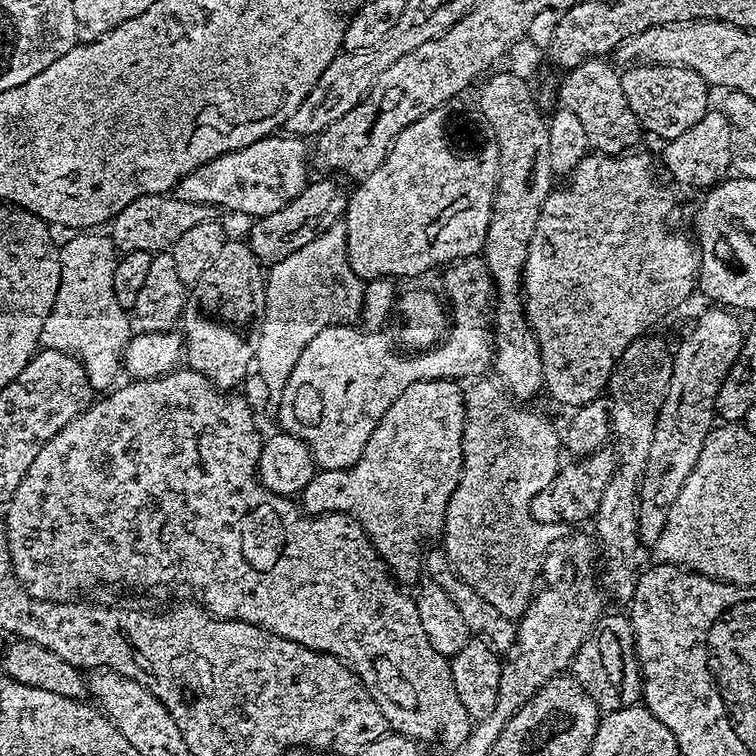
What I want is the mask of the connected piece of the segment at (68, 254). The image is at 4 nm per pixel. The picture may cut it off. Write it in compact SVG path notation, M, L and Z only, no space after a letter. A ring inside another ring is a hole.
M72 234L65 244L59 245L60 285L56 304L46 318L40 338L45 345L56 348L59 352L70 352L73 356L77 356L84 363L93 389L97 393L104 394L117 383L116 375L121 375L124 351L128 349L128 341L133 339L134 324L126 309L118 306L118 298L114 298L114 270L118 249L113 244L111 235L96 235L100 234Z

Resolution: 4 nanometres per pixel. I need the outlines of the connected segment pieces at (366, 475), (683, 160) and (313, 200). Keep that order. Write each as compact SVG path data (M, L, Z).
M423 380L422 382L413 382L410 386L406 386L406 390L402 390L402 394L398 394L398 398L394 398L390 410L386 410L386 414L382 414L378 426L374 426L374 434L370 434L370 442L366 442L366 450L362 450L362 458L358 458L355 466L340 471L321 471L312 477L311 482L308 483L304 491L299 493L298 496L298 501L300 500L301 504L299 507L311 517L322 516L329 512L342 512L351 517L351 519L359 522L362 530L368 535L368 540L372 544L372 548L380 555L380 559L388 567L388 571L404 586L414 583L424 572L426 548L423 548L420 544L428 544L431 540L439 541L443 537L444 523L448 517L450 498L458 486L460 475L464 469L464 461L466 459L466 435L464 433L466 392L463 392L460 388L463 387L455 380Z
M710 110L686 134L667 141L664 147L664 164L676 184L684 188L707 190L729 175L733 167L733 126L723 111Z
M332 180L309 183L308 187L302 190L302 194L282 206L282 210L253 219L252 229L249 230L248 236L246 235L246 243L250 250L254 250L261 265L281 264L286 258L290 258L290 254L300 252L302 246L310 246L319 236L326 236L330 226L340 224L348 210L348 197L349 193L343 192Z

